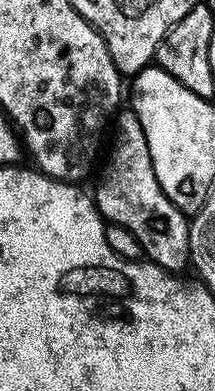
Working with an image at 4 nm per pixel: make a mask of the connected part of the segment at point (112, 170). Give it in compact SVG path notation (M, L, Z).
M124 107L115 114L114 129L116 138L112 141L112 150L108 153L108 162L104 165L104 174L100 177L100 186L94 192L94 200L100 216L105 222L126 227L138 239L143 256L151 264L169 271L180 271L189 264L188 226L189 218L181 209L170 203L154 175L150 159L150 143L146 143L146 131L138 123L131 107Z

